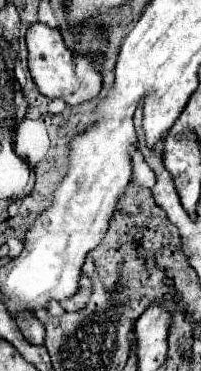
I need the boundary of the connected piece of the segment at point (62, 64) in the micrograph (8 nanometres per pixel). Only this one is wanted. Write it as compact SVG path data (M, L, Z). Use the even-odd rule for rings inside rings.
M34 24L26 32L26 44L28 44L28 66L30 74L40 90L42 96L48 98L62 98L70 106L78 106L82 102L88 102L100 94L102 88L102 76L98 72L98 64L92 64L88 56L74 54L64 46L62 34L46 24Z

